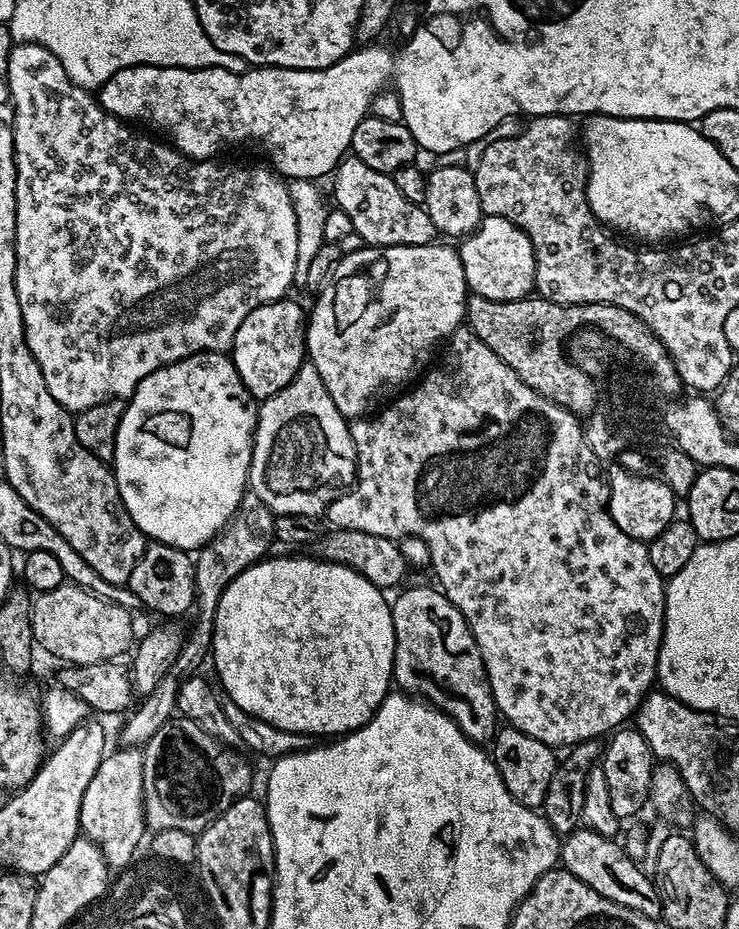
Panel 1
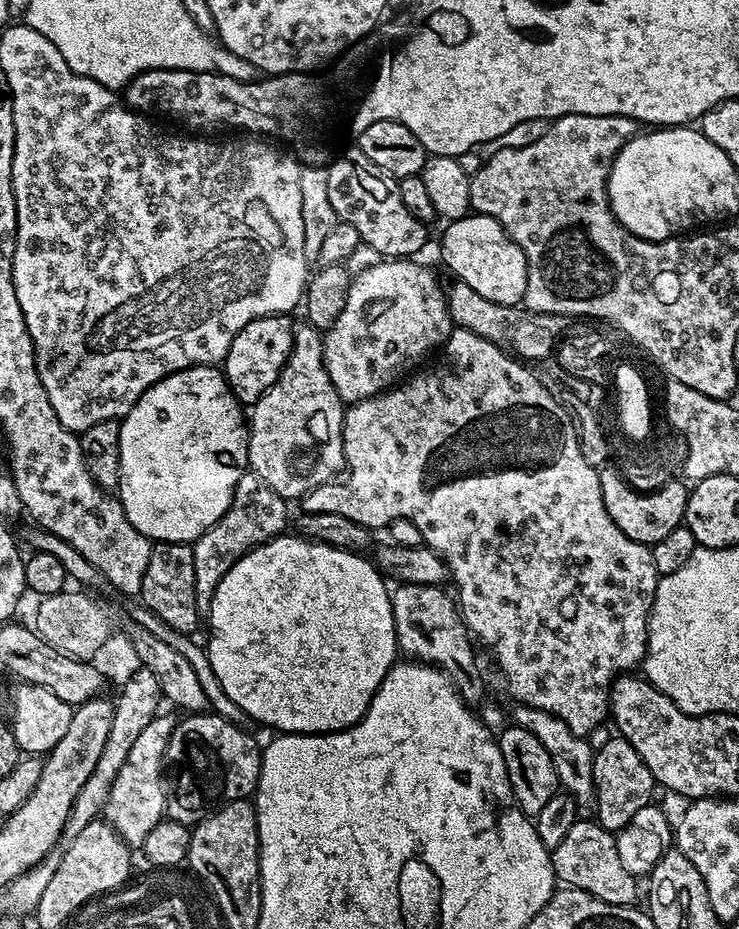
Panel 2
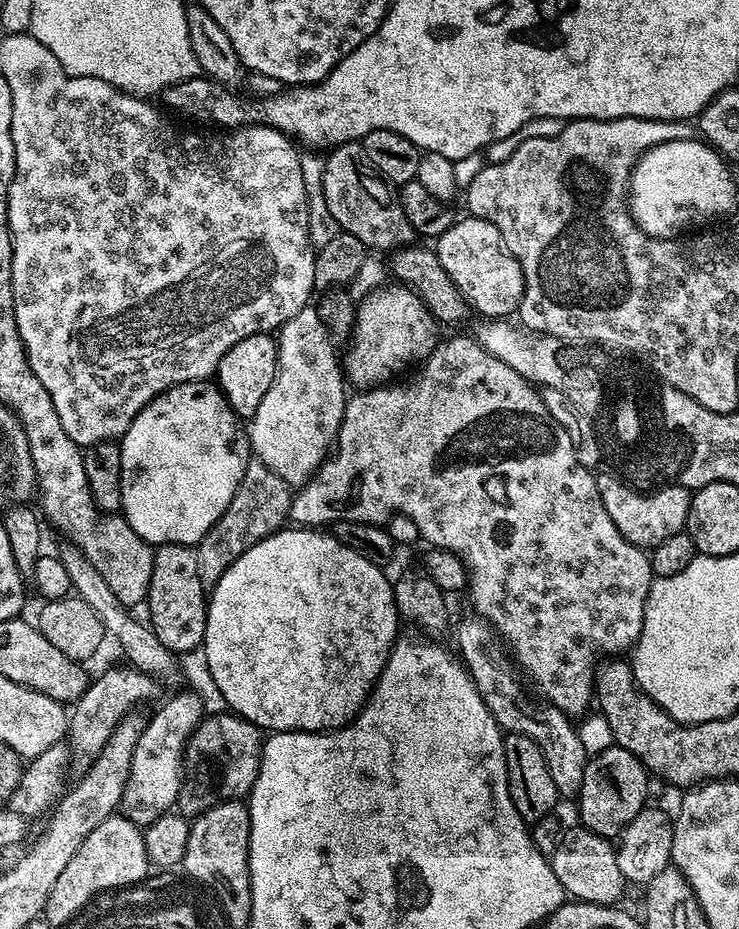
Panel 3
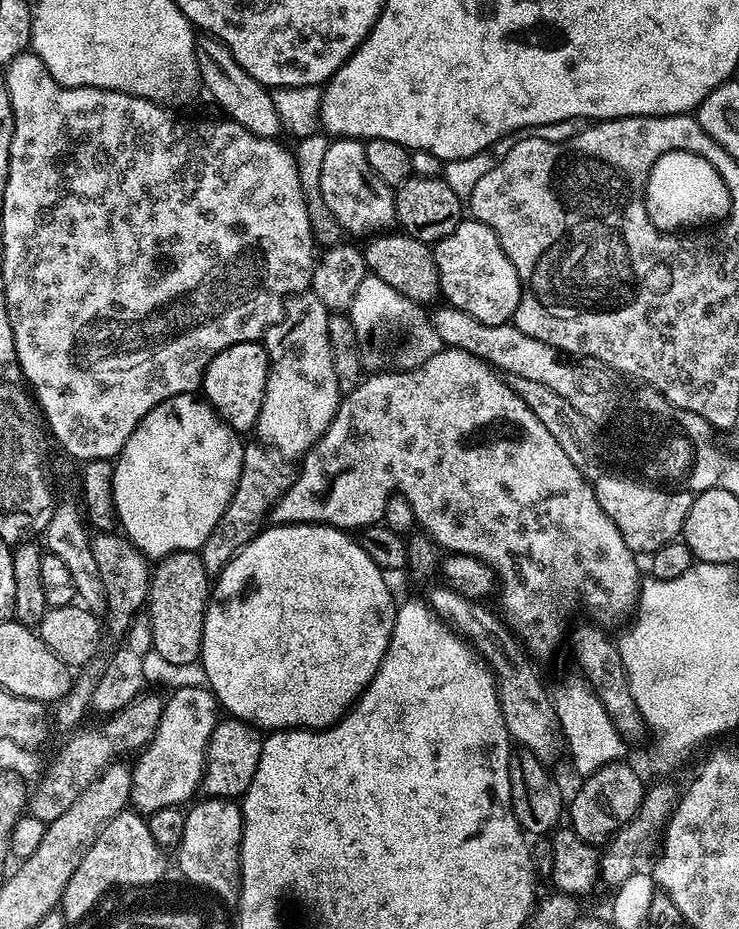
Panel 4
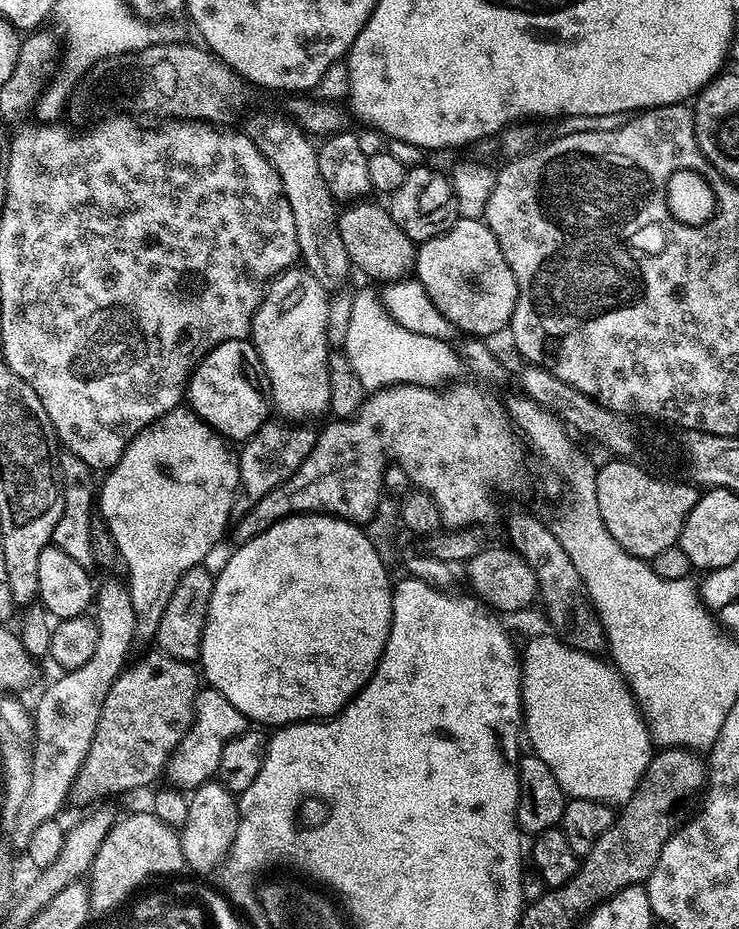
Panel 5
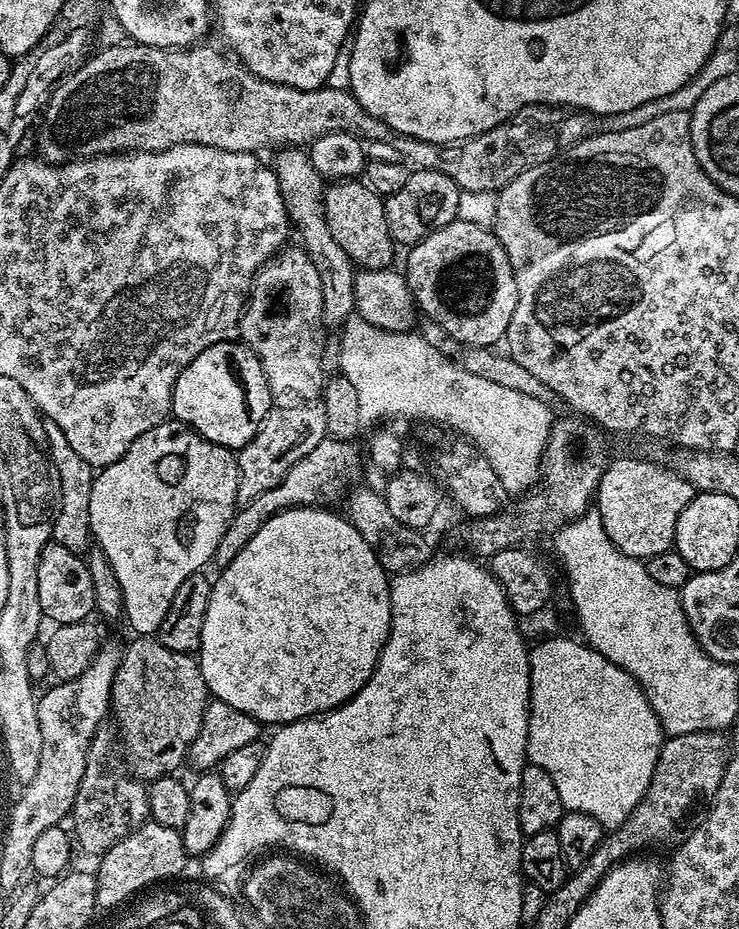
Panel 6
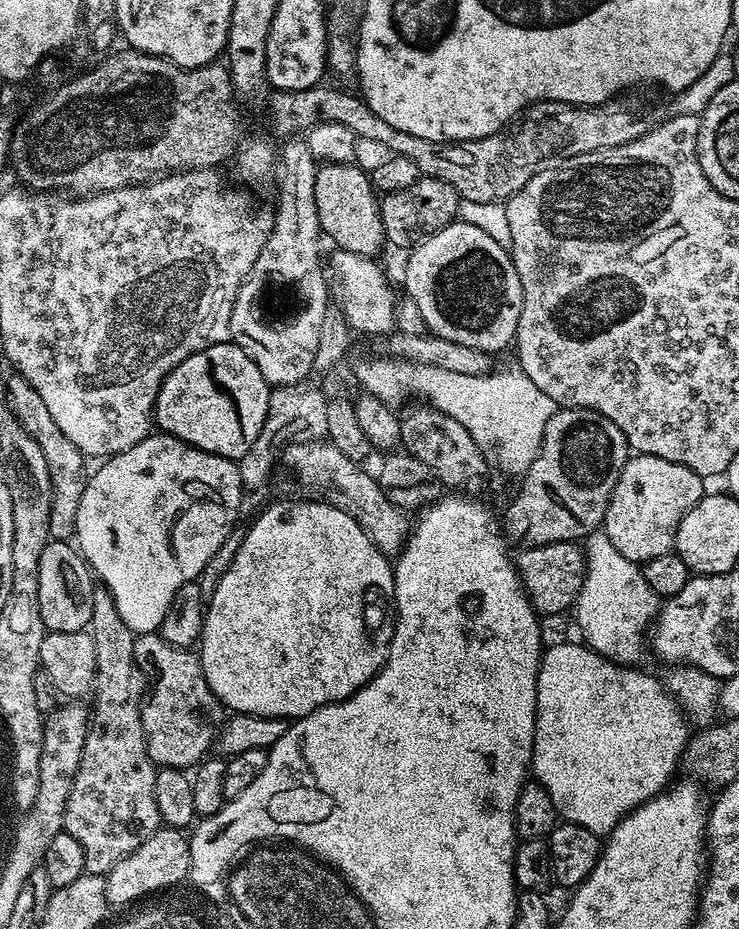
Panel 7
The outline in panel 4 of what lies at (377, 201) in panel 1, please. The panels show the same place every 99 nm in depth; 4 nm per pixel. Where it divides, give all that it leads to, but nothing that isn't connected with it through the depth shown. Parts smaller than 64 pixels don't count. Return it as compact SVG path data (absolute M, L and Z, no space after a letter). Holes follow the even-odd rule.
M336 138L327 145L322 159L321 192L323 205L330 208L345 233L380 234L396 224L396 193L370 170L364 144L355 138Z

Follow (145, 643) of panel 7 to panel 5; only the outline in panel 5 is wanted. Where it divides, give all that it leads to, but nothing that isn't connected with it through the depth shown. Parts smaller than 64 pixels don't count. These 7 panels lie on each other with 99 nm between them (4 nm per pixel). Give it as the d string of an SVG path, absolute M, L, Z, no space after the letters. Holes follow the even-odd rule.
M159 650L125 667L110 686L110 694L106 694L94 742L90 742L90 750L68 790L67 803L87 809L103 801L103 796L132 792L154 783L159 776L161 779L172 751L192 725L198 691L196 676L198 680L197 669L189 661L176 660Z

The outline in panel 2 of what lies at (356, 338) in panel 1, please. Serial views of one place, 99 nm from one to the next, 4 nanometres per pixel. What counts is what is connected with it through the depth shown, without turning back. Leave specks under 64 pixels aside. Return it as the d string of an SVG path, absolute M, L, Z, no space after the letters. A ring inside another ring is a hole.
M384 258L381 259L379 264L375 264L366 270L355 273L355 275L351 277L348 285L346 306L342 306L338 318L323 333L324 365L330 374L330 382L334 382L334 390L338 390L338 394L345 405L351 406L357 404L360 400L365 400L371 396L377 396L380 392L388 391L388 389L393 387L397 382L403 381L409 373L421 367L419 364L431 354L432 348L439 349L452 333L454 325L448 313L448 301L446 299L445 289L442 287L442 284L440 288L439 282L436 281L435 274L432 273L430 269L423 268L422 265L415 264L416 262L417 261L412 258Z

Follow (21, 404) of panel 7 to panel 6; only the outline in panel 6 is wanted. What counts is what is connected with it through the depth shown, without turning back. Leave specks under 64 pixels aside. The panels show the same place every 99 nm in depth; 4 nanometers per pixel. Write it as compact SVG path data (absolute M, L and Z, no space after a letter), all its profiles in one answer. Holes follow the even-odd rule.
M44 420L44 439L58 485L59 508L52 522L51 543L61 544L66 546L66 550L80 554L89 547L92 534L88 525L88 507L90 506L90 490L96 481L96 472L92 464L86 462L82 454L74 451L74 446L70 446L70 442L66 442L66 434L62 434L62 430L53 420Z

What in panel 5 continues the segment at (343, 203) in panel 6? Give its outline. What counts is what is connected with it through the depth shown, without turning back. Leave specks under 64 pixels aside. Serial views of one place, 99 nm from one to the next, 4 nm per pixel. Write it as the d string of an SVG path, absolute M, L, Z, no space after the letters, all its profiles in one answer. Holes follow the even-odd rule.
M356 202L339 213L338 230L341 232L343 245L346 254L349 255L351 267L362 275L369 276L372 280L384 280L383 282L395 282L405 279L415 269L417 245L406 234L402 234L402 229L398 227L398 222L390 215L387 207L376 204L364 204L368 202Z

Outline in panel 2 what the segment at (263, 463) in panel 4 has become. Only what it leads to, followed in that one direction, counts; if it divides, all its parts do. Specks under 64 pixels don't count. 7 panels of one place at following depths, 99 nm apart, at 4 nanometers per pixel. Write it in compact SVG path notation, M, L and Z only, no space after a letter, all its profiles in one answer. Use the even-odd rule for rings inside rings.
M245 470L242 478L238 478L238 486L234 490L226 514L222 514L222 518L218 518L218 522L214 522L214 526L207 528L192 544L192 553L194 554L194 594L196 595L196 605L201 614L207 614L212 608L212 599L218 590L218 582L222 582L222 578L226 578L226 574L230 569L247 552L268 543L269 540L275 540L277 536L285 535L287 528L284 527L287 524L289 527L290 524L288 508L290 508L289 501L283 500L278 493L270 490L270 486L266 486L266 482L262 482L262 478L258 478L256 472Z

